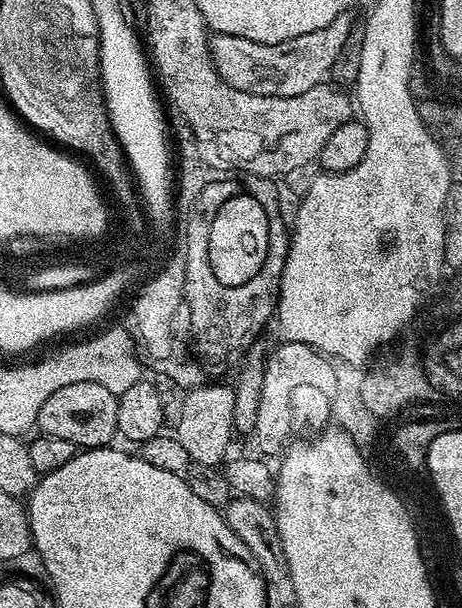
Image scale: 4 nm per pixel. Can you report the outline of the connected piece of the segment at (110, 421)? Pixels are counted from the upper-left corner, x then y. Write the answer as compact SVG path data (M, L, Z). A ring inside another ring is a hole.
M68 384L68 388L60 388L44 400L44 408L40 408L37 429L48 436L61 436L63 440L72 440L76 448L106 448L118 434L116 424L116 408L118 395L108 392L108 388L100 384Z

